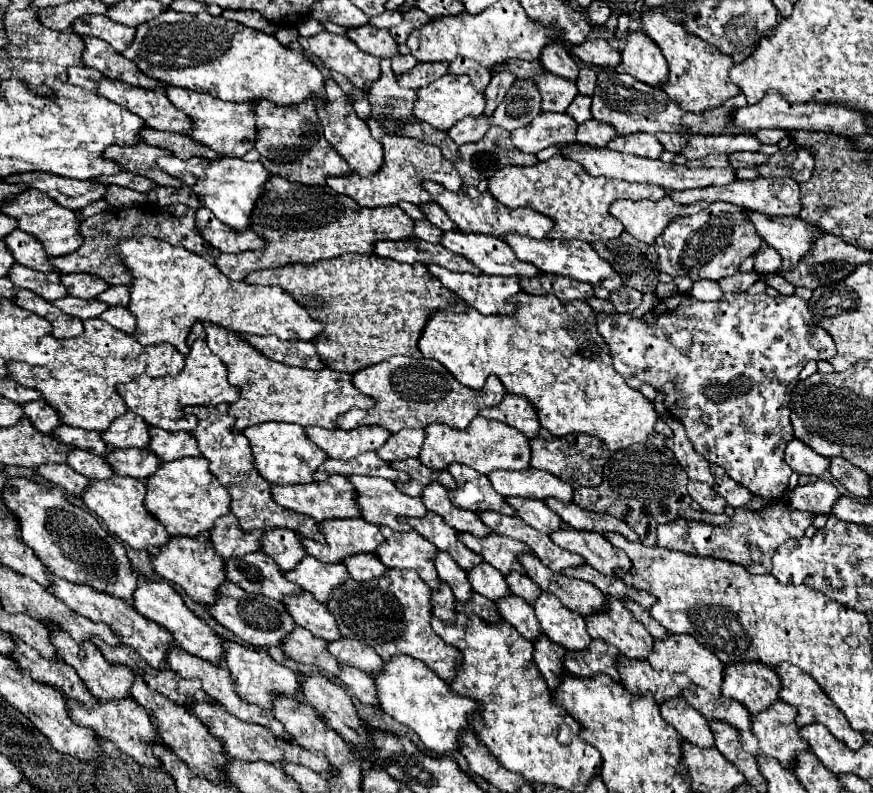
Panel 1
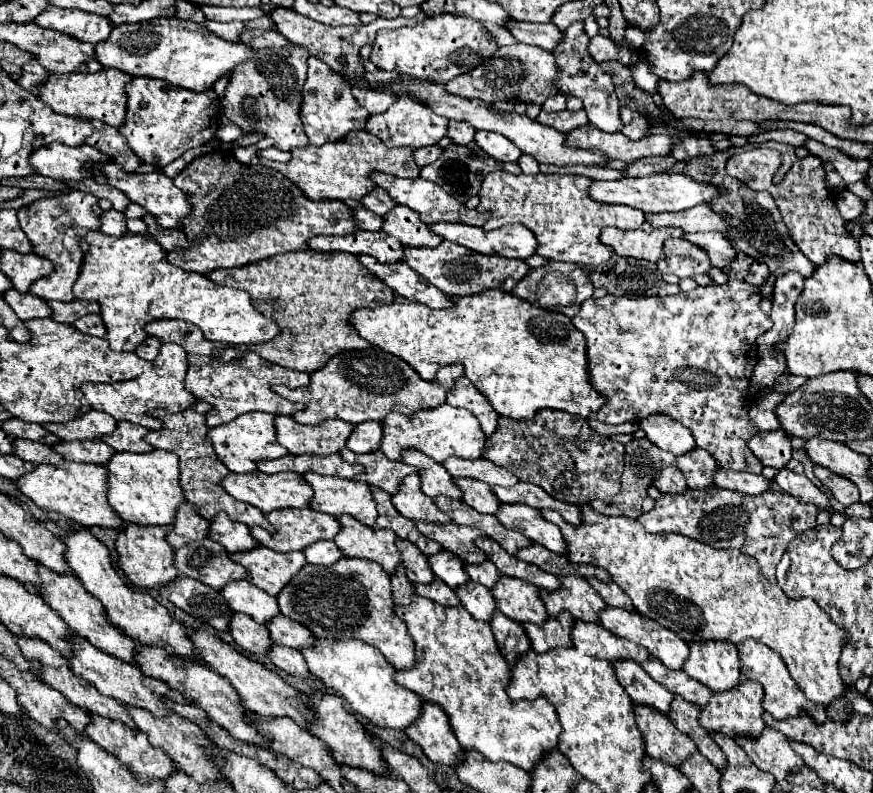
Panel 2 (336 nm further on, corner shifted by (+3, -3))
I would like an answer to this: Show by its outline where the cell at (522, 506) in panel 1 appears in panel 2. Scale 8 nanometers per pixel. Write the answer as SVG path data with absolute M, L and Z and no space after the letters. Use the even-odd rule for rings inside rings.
M455 479L455 483L463 491L463 501L467 505L479 513L497 515L497 507L501 507L501 503L487 483L481 483L477 479Z

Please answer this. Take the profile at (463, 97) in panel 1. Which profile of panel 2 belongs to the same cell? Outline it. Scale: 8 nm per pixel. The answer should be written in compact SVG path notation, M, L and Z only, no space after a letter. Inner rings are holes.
M405 95L405 97L399 97L397 103L393 103L393 107L389 107L389 111L371 115L365 131L377 135L387 147L405 147L407 145L407 147L417 149L417 147L427 147L427 145L435 145L437 141L441 141L445 137L447 123L449 123L449 119L435 115L435 111L431 107L425 107L425 103L421 103L421 99L415 99L413 95Z

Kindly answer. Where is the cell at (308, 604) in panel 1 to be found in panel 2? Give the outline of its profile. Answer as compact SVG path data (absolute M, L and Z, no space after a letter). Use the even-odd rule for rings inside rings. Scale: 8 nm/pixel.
M247 579L229 583L221 593L235 611L253 617L261 625L267 625L269 619L273 619L275 615L281 615L277 607L277 597L265 595L265 591L261 591L259 587L253 587Z

